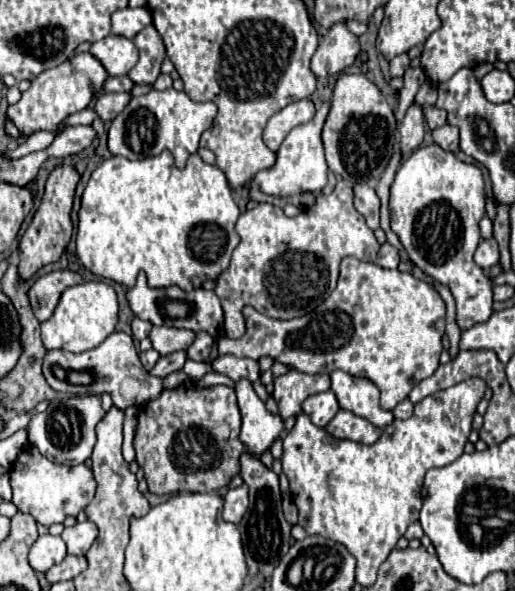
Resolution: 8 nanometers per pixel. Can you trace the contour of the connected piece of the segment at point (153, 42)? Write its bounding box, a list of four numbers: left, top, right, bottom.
[128,27,166,83]

